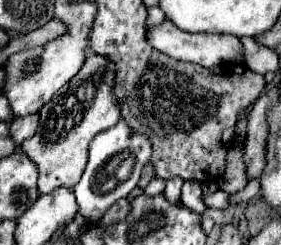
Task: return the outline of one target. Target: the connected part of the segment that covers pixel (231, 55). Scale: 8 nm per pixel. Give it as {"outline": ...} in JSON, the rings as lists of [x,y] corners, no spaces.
{"outline":[[[166,20],[160,26],[148,30],[146,38],[158,52],[168,54],[176,60],[192,62],[192,64],[206,66],[206,68],[214,68],[214,66],[226,64],[226,62],[236,62],[240,58],[242,50],[244,50],[238,36],[232,36],[232,34],[190,34],[190,32],[178,30],[170,20]]]}

